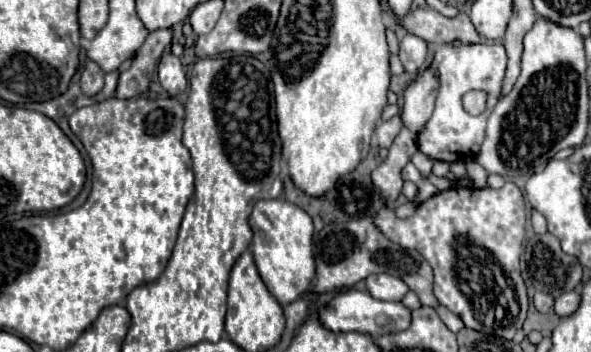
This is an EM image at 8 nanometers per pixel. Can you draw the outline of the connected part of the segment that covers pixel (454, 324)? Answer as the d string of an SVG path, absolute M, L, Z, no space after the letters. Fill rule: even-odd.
M435 306L435 312L439 314L439 318L443 320L443 324L451 330L451 332L459 332L463 328L463 322L459 316L455 316L453 312L449 312L445 306Z

